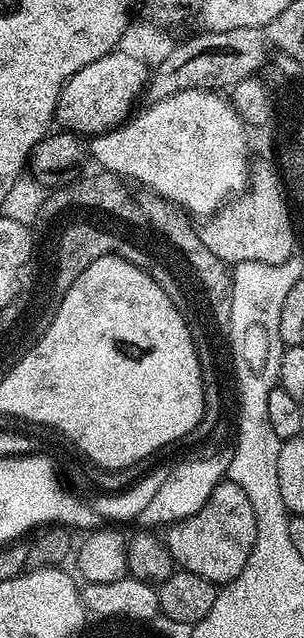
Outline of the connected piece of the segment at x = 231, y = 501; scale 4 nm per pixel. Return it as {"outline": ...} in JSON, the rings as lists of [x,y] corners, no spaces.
{"outline":[[[224,479],[194,514],[168,526],[163,540],[178,570],[194,573],[220,587],[233,581],[247,564],[247,555],[255,547],[255,511],[251,499],[234,481]]]}

